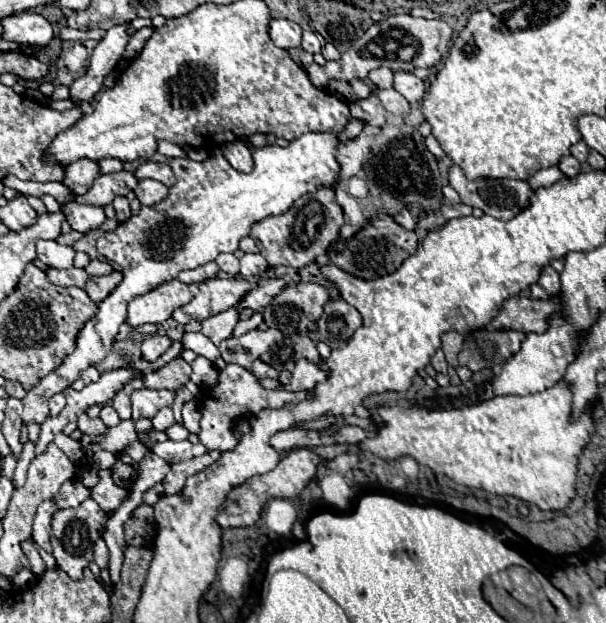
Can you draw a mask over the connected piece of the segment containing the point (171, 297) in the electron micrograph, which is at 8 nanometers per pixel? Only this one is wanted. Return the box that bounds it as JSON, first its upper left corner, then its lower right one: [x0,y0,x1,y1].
[126,280,192,328]

